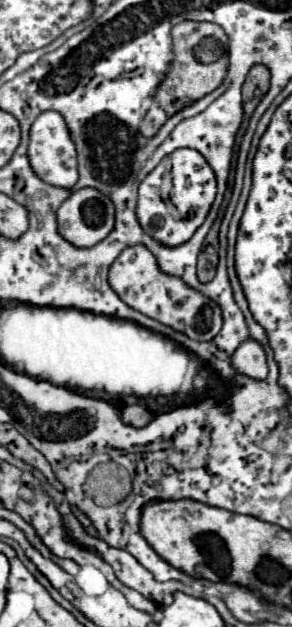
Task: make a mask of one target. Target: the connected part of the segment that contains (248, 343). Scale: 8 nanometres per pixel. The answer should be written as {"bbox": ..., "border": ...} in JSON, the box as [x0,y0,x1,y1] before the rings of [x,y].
{"bbox":[231,340,267,380],"border":[[[245,340],[233,354],[231,364],[237,374],[243,374],[253,380],[265,380],[267,378],[267,360],[263,348],[255,340]]]}

